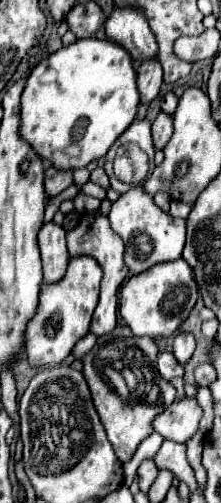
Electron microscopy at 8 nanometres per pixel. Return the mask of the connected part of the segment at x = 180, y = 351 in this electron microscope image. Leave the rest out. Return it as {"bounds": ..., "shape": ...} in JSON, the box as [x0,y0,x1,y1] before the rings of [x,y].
{"bounds":[173,333,195,367],"shape":[[[181,333],[175,341],[173,341],[173,355],[177,357],[177,361],[185,367],[191,361],[191,355],[195,351],[195,339],[191,333]]]}

